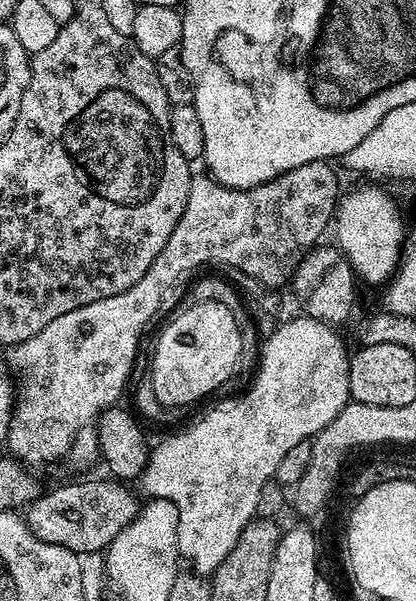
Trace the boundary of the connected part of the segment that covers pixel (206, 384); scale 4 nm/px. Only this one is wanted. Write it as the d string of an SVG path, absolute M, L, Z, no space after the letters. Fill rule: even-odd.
M201 302L200 304L187 304L184 312L179 312L163 328L159 341L155 344L155 357L149 363L153 376L154 393L157 401L167 408L183 410L186 404L195 404L198 400L206 398L210 392L218 393L239 365L241 354L241 334L239 323L221 306L221 302Z

